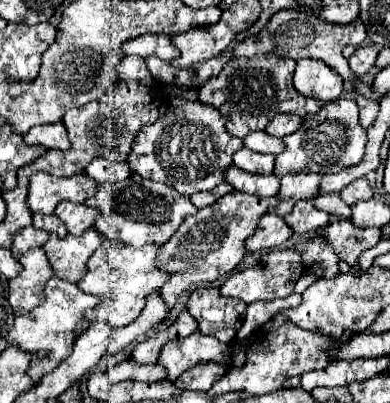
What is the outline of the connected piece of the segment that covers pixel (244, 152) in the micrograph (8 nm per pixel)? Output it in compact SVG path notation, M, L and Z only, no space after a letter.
M242 148L234 154L232 164L252 174L270 174L274 170L274 156L258 154L258 152L250 152L248 148Z

